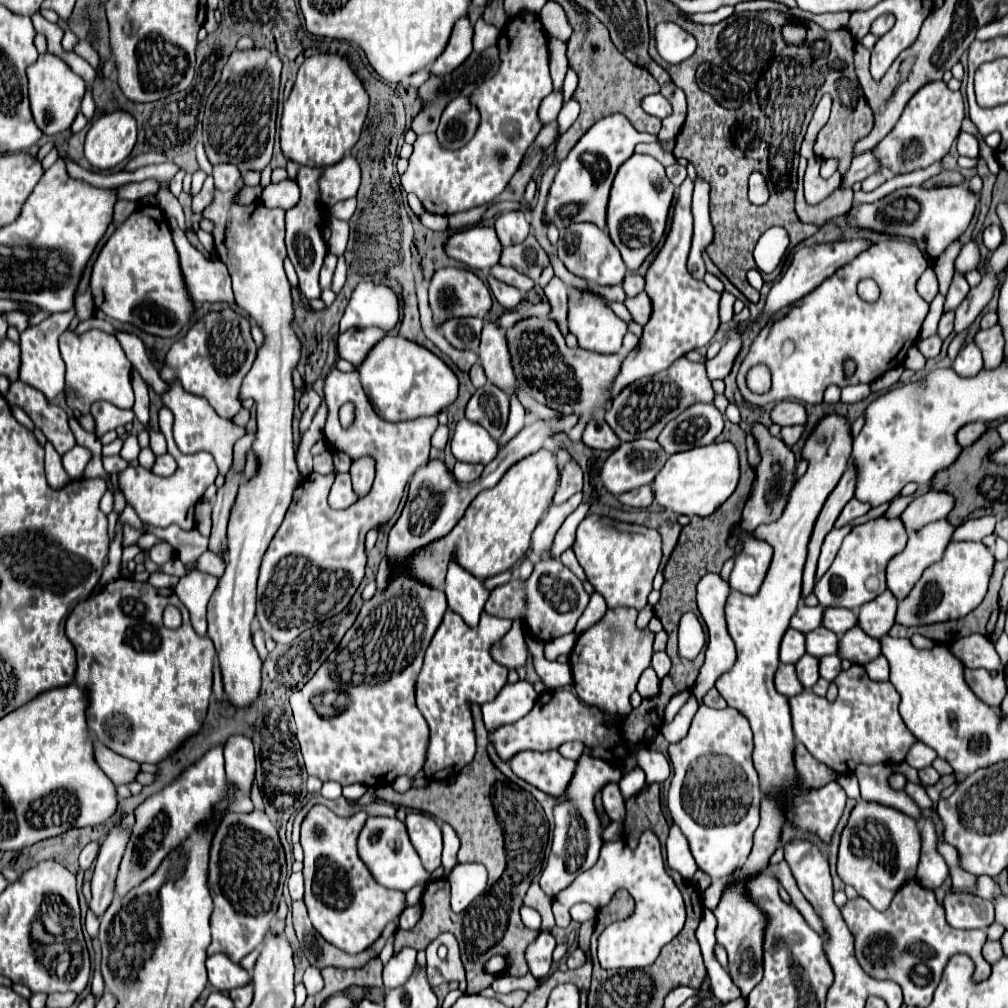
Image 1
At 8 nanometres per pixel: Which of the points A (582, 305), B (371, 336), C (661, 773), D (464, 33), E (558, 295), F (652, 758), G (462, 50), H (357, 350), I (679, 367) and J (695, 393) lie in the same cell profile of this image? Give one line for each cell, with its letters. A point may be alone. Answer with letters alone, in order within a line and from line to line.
A
B H
C F
D G
E
I J

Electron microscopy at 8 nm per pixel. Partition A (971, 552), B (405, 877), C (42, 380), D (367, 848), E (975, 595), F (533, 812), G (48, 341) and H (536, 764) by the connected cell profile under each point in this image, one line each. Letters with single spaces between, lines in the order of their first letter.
A E
B D
C G
F
H

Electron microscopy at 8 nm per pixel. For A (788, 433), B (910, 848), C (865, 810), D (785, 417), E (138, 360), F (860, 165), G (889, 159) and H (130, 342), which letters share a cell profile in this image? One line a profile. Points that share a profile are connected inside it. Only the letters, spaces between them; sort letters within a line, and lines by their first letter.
A
B C
D
E H
F
G

